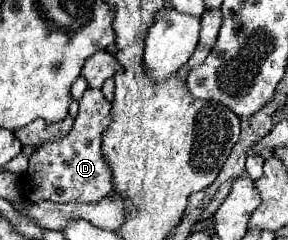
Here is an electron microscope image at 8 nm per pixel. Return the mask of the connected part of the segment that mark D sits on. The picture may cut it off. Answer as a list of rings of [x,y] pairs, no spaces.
[[[85,90],[81,102],[79,102],[79,116],[75,118],[75,124],[71,132],[55,142],[41,144],[29,158],[29,170],[23,178],[23,194],[25,200],[31,204],[53,200],[53,202],[83,202],[83,204],[95,204],[101,202],[105,196],[113,192],[113,172],[107,164],[107,158],[103,156],[103,134],[111,124],[111,108],[113,104],[103,96],[101,90]]]

